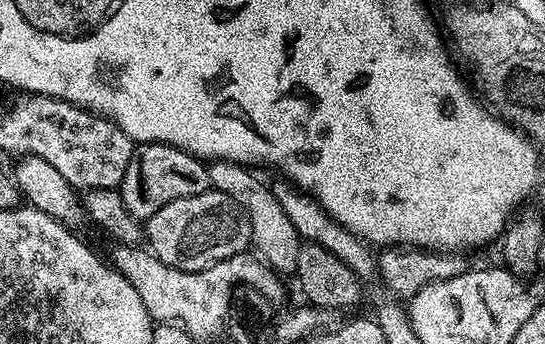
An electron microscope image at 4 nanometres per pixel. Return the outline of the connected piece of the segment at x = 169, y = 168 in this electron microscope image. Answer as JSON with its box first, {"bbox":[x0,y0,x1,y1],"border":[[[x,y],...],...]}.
{"bbox":[118,144,211,222],"border":[[[139,144],[136,147],[129,166],[125,166],[125,178],[119,183],[118,190],[125,202],[125,210],[133,214],[141,222],[146,222],[161,206],[169,206],[169,202],[177,202],[177,198],[193,198],[193,194],[201,194],[211,188],[207,164],[198,156],[191,156],[185,150],[174,148],[168,144]]]}

